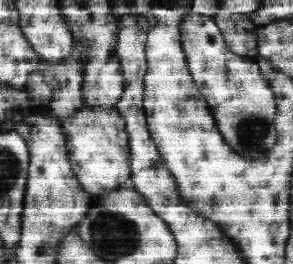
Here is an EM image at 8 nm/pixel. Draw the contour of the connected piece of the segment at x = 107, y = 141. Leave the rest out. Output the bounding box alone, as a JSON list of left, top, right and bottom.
[61,110,130,196]

